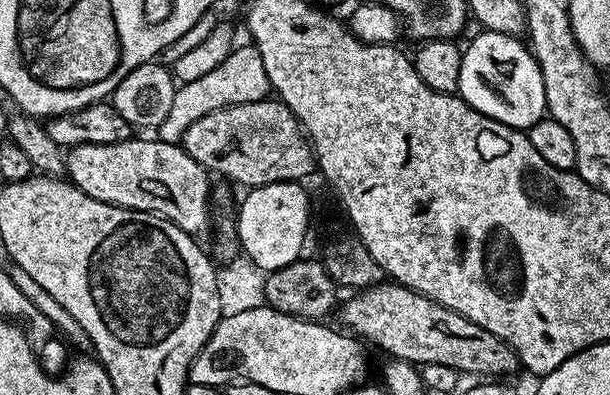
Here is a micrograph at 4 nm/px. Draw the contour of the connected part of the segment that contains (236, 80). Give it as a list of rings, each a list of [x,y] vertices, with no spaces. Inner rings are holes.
[[[252,43],[234,47],[230,55],[205,76],[193,81],[182,83],[175,91],[173,103],[167,117],[157,128],[158,139],[165,143],[177,144],[182,141],[183,134],[194,120],[201,119],[218,108],[239,103],[260,102],[268,97],[270,86],[265,74],[261,54]]]

